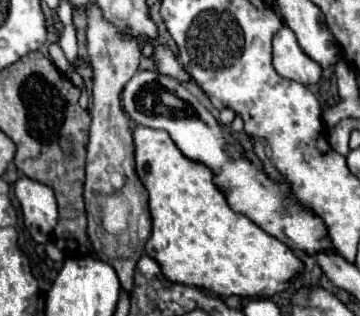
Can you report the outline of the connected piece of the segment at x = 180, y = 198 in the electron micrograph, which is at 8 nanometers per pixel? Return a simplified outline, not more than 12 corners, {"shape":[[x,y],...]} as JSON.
{"shape":[[133,127],[169,281],[265,299],[299,259],[205,165]]}

